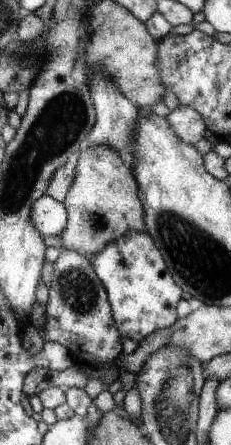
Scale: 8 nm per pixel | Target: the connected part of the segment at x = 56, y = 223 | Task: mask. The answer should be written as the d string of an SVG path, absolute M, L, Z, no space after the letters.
M45 194L33 202L32 221L41 235L57 237L68 226L68 209L64 202Z

